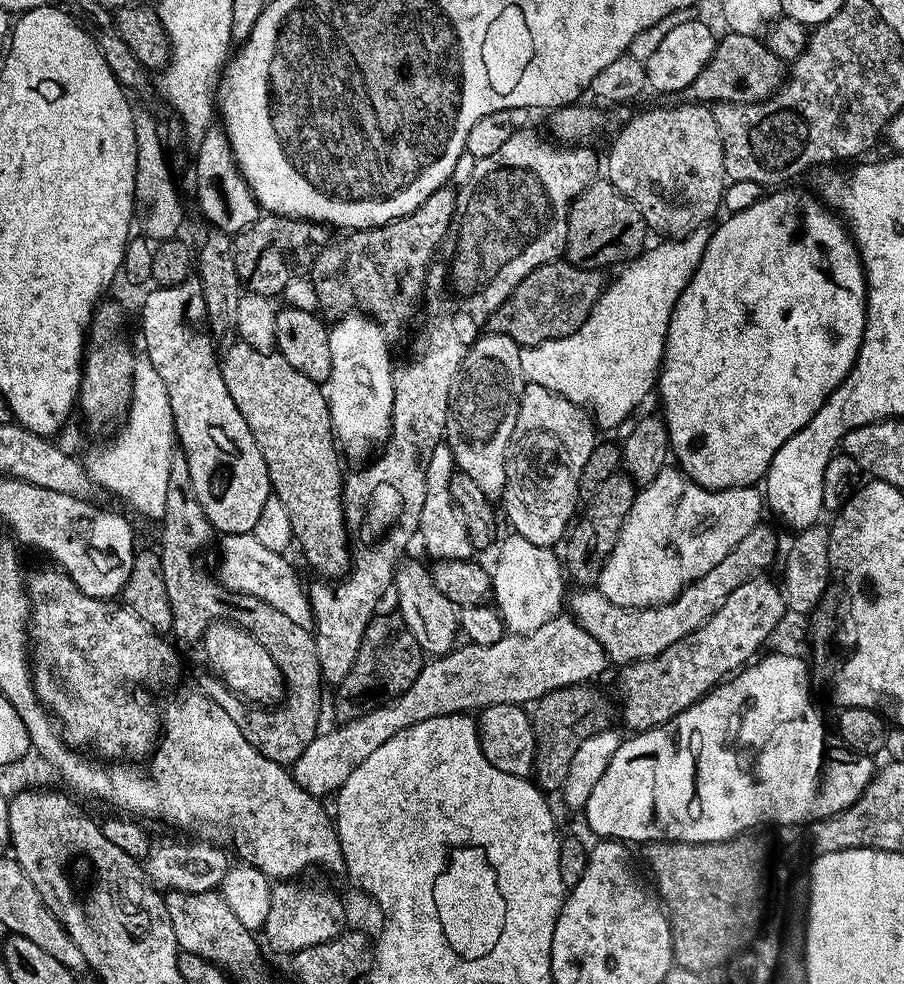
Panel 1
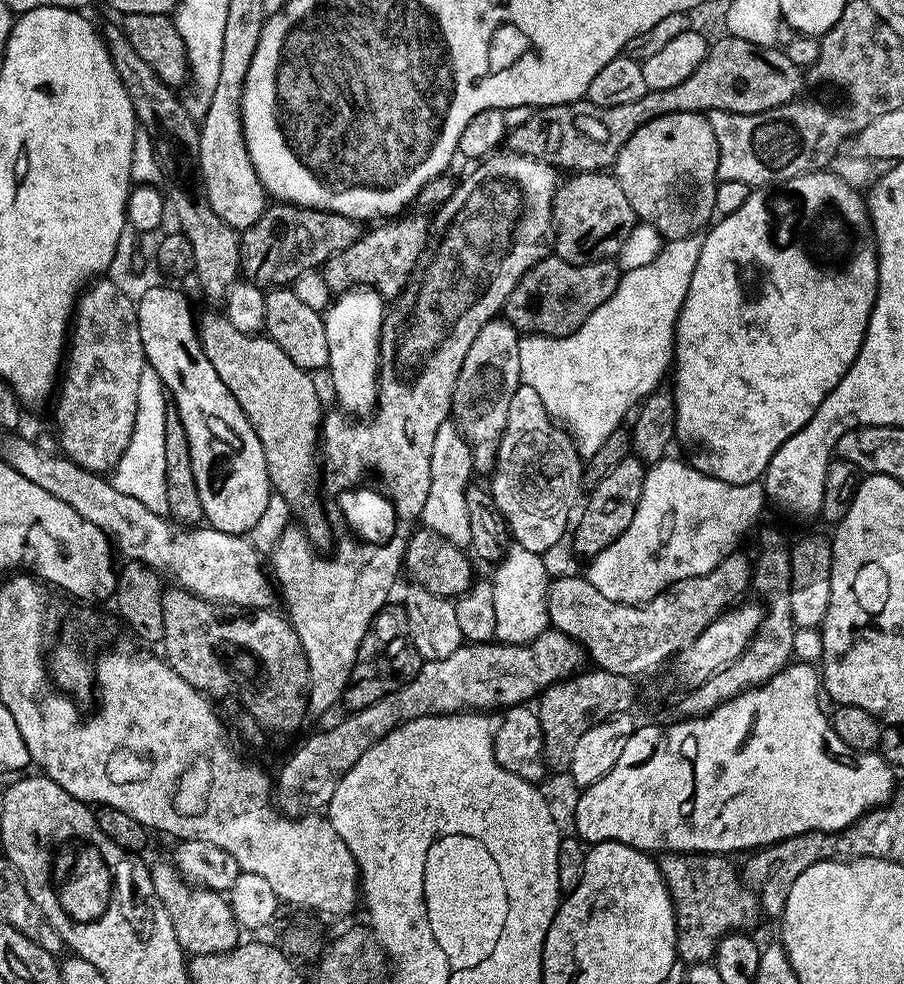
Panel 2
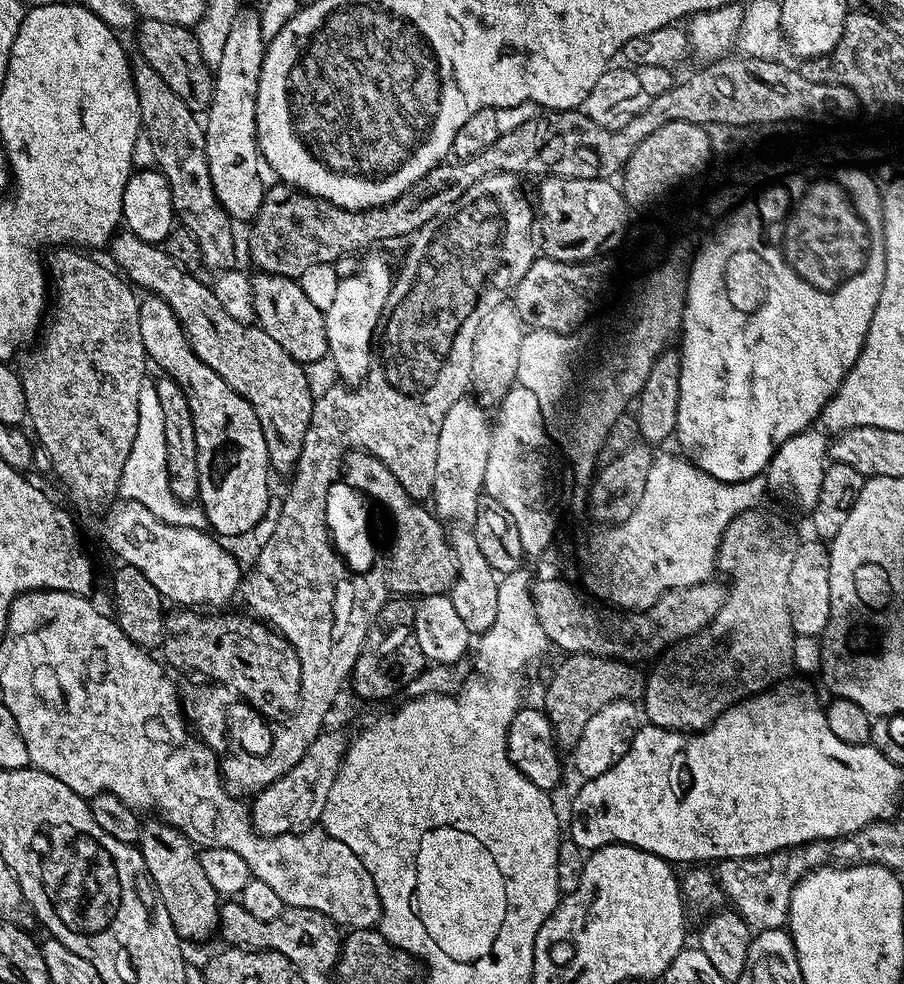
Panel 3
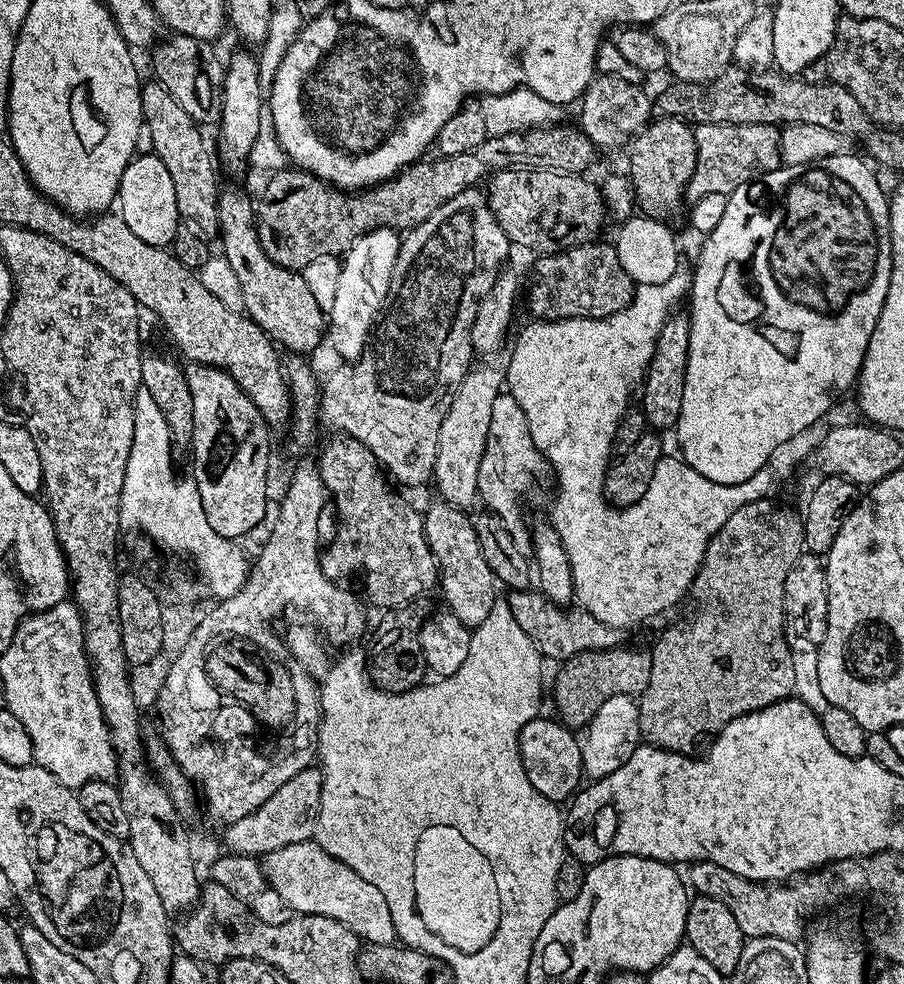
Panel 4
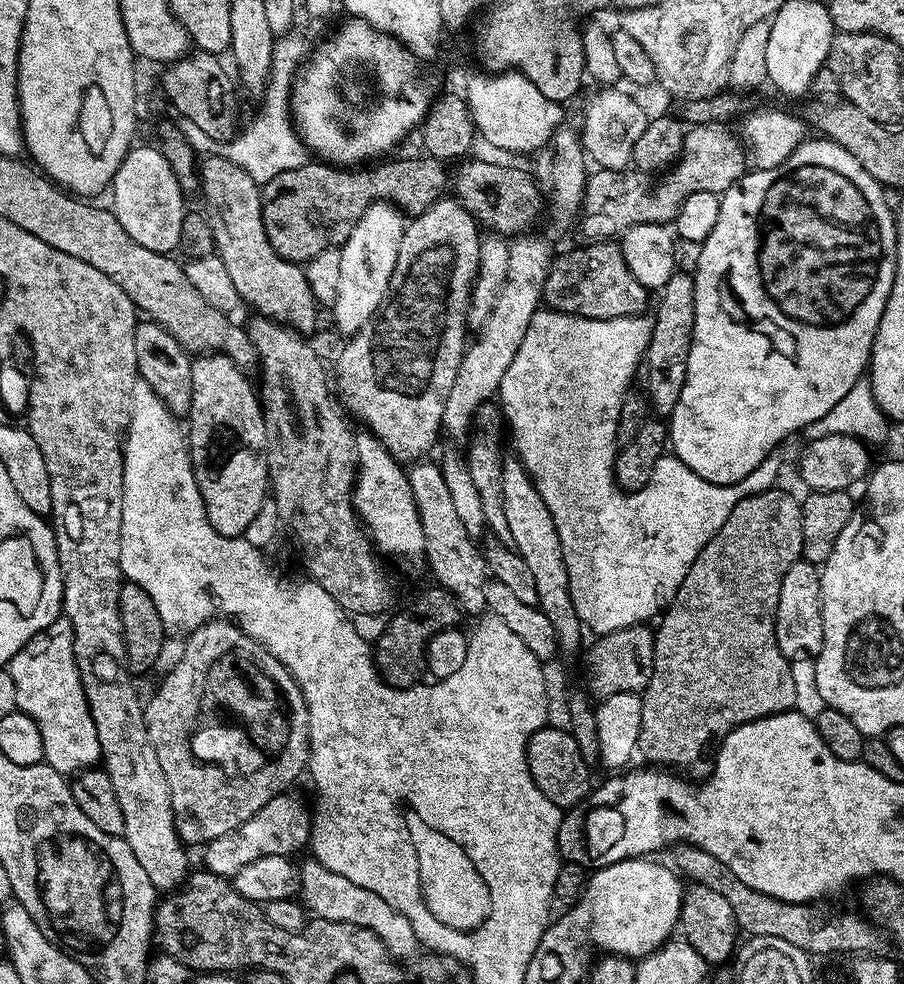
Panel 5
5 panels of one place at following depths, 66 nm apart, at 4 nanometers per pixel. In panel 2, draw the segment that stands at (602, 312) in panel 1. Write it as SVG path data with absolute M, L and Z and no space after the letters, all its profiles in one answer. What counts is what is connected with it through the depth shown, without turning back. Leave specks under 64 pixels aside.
M700 234L687 236L684 240L667 241L661 247L658 258L654 258L654 262L648 262L646 266L640 266L638 270L630 270L623 273L618 282L618 290L614 290L614 294L610 294L610 298L606 298L606 302L602 302L602 306L598 306L598 310L594 310L594 314L590 314L590 318L586 318L586 322L582 322L580 329L576 332L571 332L569 336L538 336L528 334L521 339L518 346L518 366L520 367L520 379L522 383L526 386L534 386L534 394L538 394L538 398L542 398L542 406L548 412L549 416L552 417L553 421L566 429L568 435L576 443L576 448L580 452L581 457L587 458L592 456L594 450L598 450L598 446L602 446L602 442L606 442L606 438L610 438L610 434L614 434L614 430L625 423L624 415L628 411L631 413L644 397L656 391L658 385L663 381L660 379L663 378L664 371L667 368L669 371L673 367L676 323L680 317L682 306L686 302L686 294L690 290L690 278L694 274L694 266L698 262L698 254L702 254L703 241L703 235Z

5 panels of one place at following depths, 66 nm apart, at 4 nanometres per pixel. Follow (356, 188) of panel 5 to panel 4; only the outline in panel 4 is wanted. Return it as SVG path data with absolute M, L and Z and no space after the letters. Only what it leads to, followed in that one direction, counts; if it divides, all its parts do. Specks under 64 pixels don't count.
M561 122L555 126L529 128L527 132L489 136L475 152L437 155L436 160L421 158L391 180L363 190L331 187L295 166L273 171L260 192L260 200L258 196L254 204L256 233L262 250L266 250L266 258L278 262L278 266L302 270L309 262L314 262L314 258L322 258L322 254L340 256L347 252L358 237L374 228L416 228L426 222L438 206L477 185L480 178L501 172L503 168L550 168L565 174L587 173L598 149L579 127L567 128L566 125Z

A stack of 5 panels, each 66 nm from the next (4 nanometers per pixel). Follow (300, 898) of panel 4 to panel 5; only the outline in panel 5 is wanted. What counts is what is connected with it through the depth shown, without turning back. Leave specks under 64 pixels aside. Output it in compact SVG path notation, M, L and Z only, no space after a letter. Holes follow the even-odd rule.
M315 858L298 868L298 888L302 893L302 903L313 917L333 920L334 922L354 923L355 926L365 927L372 930L388 948L393 957L412 956L418 949L418 941L414 934L414 926L403 914L390 902L386 902L374 890L366 890L350 878L344 878L342 874L336 874L334 870L328 870ZM304 892L304 896L303 896Z

